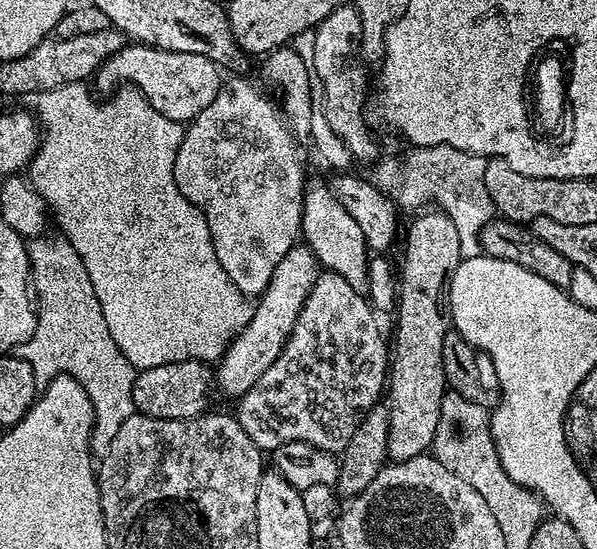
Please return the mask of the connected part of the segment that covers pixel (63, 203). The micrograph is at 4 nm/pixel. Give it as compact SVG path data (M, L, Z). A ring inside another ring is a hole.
M85 82L65 83L56 89L47 91L35 91L29 96L29 110L35 120L40 124L40 142L31 158L28 168L28 178L30 184L40 193L40 197L45 201L49 214L58 222L57 230L61 238L66 239L80 253L80 261L84 261L84 269L88 269L88 278L92 281L92 289L96 289L96 301L100 301L100 309L104 313L104 322L108 325L108 333L112 333L112 341L128 357L128 361L136 369L144 367L155 367L156 365L168 365L169 363L179 363L196 359L200 363L209 364L211 361L221 359L227 346L233 341L234 336L241 333L248 325L248 321L254 315L255 304L247 296L236 289L236 285L226 278L224 269L216 257L216 249L210 244L210 234L208 233L208 221L180 193L176 185L174 176L174 166L176 165L176 153L180 149L180 141L184 130L183 124L172 121L164 117L144 98L141 91L133 85L122 85L113 92L111 99L106 99L103 103L97 103L90 96L91 88Z

